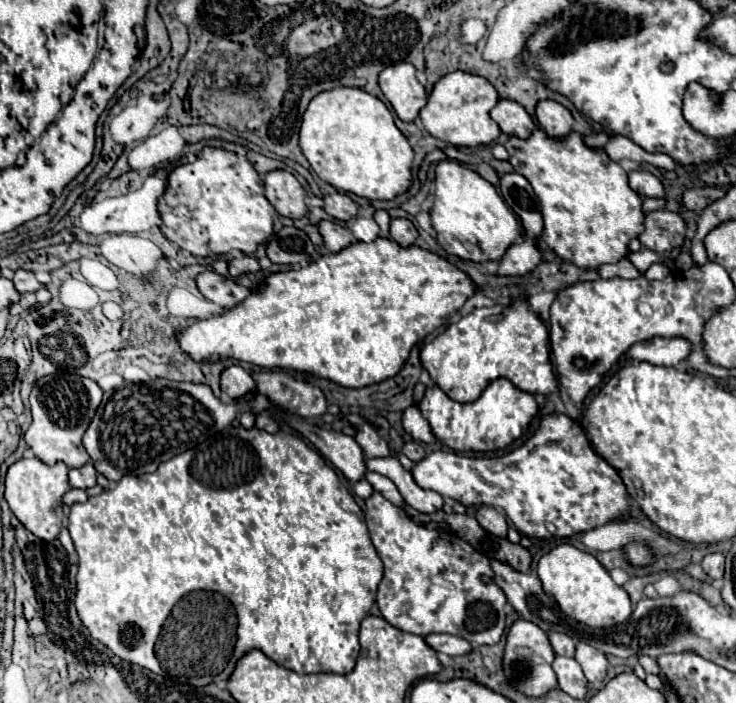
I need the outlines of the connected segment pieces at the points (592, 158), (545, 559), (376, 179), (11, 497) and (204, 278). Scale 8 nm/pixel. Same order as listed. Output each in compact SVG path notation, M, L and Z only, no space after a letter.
M538 126L530 138L524 140L518 136L510 136L504 146L510 152L508 162L514 166L518 174L522 174L530 182L536 196L540 198L544 216L544 232L542 232L544 242L562 260L572 262L582 270L590 270L602 264L620 262L622 258L628 256L630 252L628 242L642 232L644 212L642 212L642 198L636 190L630 188L626 170L618 162L610 160L604 148L590 148L584 142L584 136L586 136L584 132L572 130L564 138L552 138Z
M560 544L550 550L538 562L538 578L544 584L544 592L556 600L560 610L576 622L592 628L606 628L624 622L632 614L632 602L622 586L616 586L608 570L588 552L582 552L570 544Z
M336 88L314 96L298 132L302 154L320 180L368 200L390 200L412 182L412 146L396 128L386 104L360 88Z
M24 456L18 462L14 462L6 472L6 500L14 516L30 530L34 536L50 542L58 536L62 526L62 496L68 492L68 466L64 462L58 462L54 466L44 464L36 456Z
M208 270L196 278L200 292L210 302L216 302L218 306L230 306L230 278L216 274L214 270Z

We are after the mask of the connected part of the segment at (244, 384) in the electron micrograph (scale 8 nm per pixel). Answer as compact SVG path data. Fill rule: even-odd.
M228 366L220 374L220 388L222 388L222 392L228 398L234 400L234 398L240 398L246 392L254 390L256 386L254 386L252 376L244 368L240 368L240 366Z

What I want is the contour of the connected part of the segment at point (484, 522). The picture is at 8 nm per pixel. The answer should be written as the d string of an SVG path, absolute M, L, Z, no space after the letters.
M480 506L478 512L476 512L476 520L480 522L480 526L494 534L494 536L500 536L504 538L506 536L506 530L508 530L508 522L504 518L504 514L492 506Z

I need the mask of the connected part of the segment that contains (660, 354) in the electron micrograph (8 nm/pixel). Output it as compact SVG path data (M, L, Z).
M684 336L674 338L652 338L648 342L634 344L630 348L630 358L646 360L656 366L676 366L686 360L692 352L692 344Z

